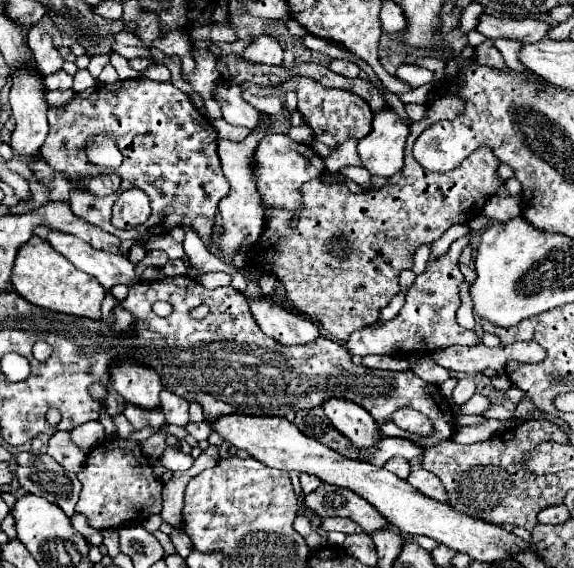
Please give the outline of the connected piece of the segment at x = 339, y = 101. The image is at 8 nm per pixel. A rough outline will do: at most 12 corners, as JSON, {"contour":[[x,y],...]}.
{"contour":[[295,76],[297,110],[317,140],[339,146],[371,130],[369,104]]}

